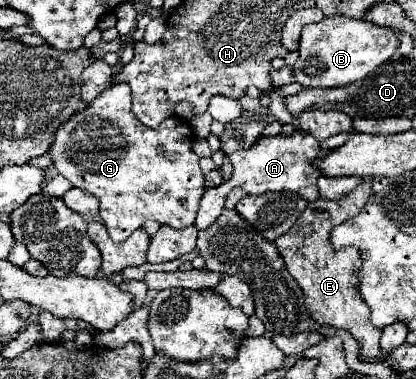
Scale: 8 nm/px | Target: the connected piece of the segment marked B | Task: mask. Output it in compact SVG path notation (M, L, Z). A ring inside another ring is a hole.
M332 16L322 22L308 24L300 38L300 56L294 64L296 82L308 88L336 88L366 78L374 68L384 64L398 48L398 38L392 28L374 26L368 20L354 20L348 16Z

